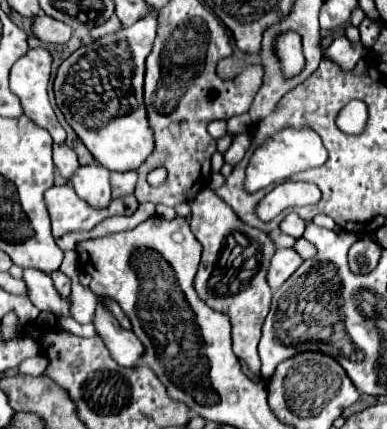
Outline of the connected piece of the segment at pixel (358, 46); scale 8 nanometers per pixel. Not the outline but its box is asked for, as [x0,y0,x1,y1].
[326,37,368,69]

